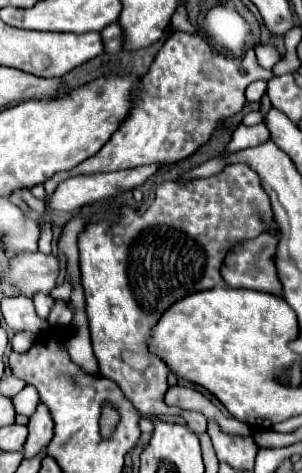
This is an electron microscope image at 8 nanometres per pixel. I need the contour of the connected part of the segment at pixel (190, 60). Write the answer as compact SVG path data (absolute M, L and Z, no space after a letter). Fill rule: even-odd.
M173 31L157 53L149 73L141 79L143 91L137 93L137 101L133 105L135 109L125 119L127 123L119 127L119 131L99 153L85 159L71 171L55 173L51 179L47 179L47 195L51 195L61 181L75 175L121 171L151 163L161 165L161 161L163 165L165 161L171 165L193 155L209 141L223 119L237 115L245 107L245 89L249 83L257 79L269 81L273 77L272 71L263 71L257 65L253 49L247 51L245 59L225 58L225 65L221 65L221 55L215 55L207 41L197 35Z

